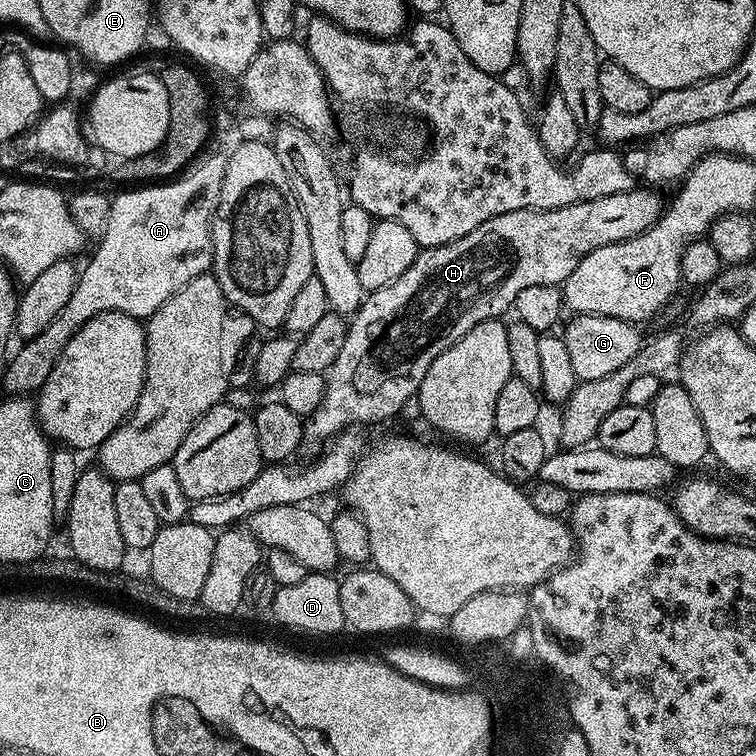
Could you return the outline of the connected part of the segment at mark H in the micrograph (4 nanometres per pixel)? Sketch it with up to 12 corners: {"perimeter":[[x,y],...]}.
{"perimeter":[[514,210],[367,293],[305,437],[398,415],[442,350],[660,219]]}

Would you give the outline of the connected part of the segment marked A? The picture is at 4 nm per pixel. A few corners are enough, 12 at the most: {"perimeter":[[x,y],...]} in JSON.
{"perimeter":[[228,161],[111,197],[70,302],[11,353],[40,389],[102,312],[150,317],[211,269]]}

